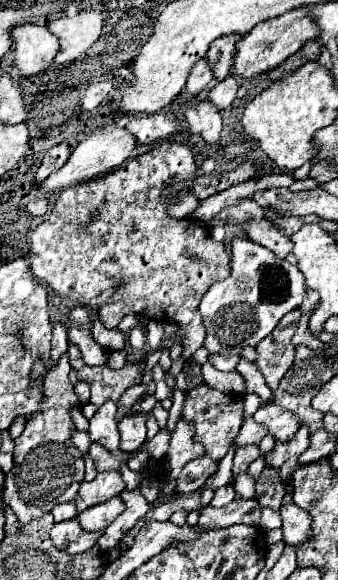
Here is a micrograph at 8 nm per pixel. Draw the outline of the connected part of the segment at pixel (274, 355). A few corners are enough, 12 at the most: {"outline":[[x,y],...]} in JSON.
{"outline":[[299,310],[255,348],[255,364],[271,390],[293,364]]}

